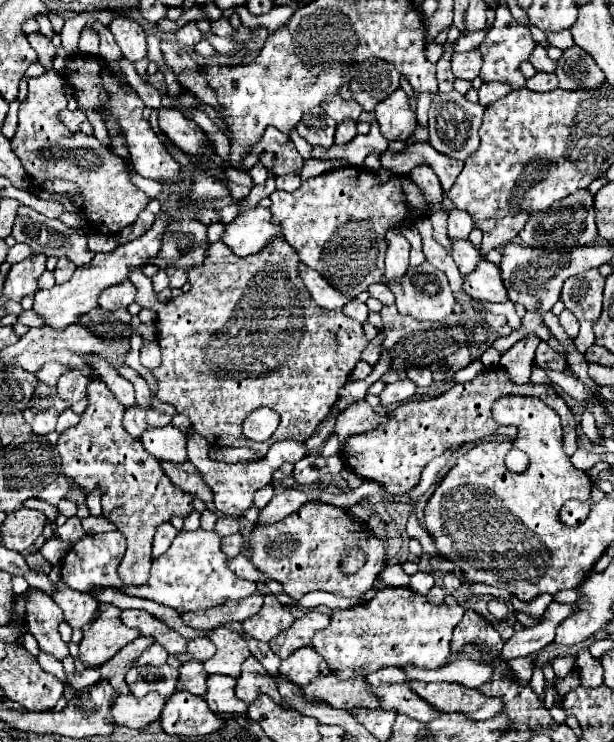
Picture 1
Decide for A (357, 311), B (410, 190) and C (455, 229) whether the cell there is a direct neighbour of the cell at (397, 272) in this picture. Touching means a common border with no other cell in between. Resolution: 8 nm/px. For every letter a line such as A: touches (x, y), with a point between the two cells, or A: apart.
A: apart
B: touches (386, 249)
C: apart

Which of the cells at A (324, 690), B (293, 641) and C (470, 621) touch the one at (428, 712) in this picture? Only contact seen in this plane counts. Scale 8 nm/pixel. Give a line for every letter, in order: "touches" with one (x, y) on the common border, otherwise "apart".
A: touches (374, 695)
B: apart
C: apart

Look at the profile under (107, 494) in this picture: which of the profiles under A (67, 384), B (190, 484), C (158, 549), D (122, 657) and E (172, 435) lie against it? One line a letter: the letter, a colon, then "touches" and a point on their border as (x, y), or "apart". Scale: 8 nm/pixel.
A: touches (86, 388)
B: touches (173, 483)
C: touches (154, 535)
D: apart
E: touches (147, 451)

